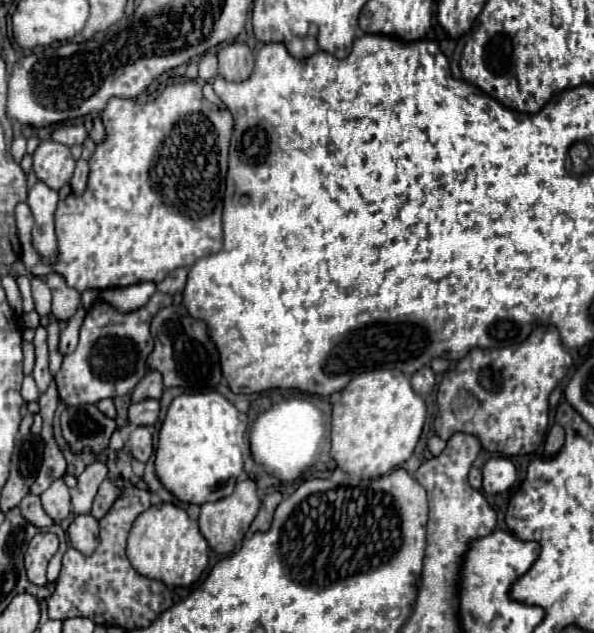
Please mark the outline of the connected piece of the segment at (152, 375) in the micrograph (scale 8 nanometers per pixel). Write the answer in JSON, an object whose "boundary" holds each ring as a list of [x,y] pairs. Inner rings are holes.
{"boundary":[[[147,372],[139,386],[135,386],[135,390],[131,392],[131,402],[141,402],[147,398],[155,398],[159,400],[163,392],[163,384],[161,384],[161,374],[159,372]]]}

